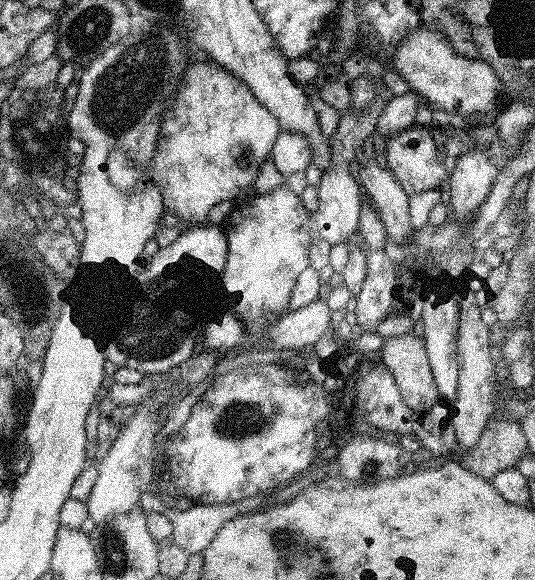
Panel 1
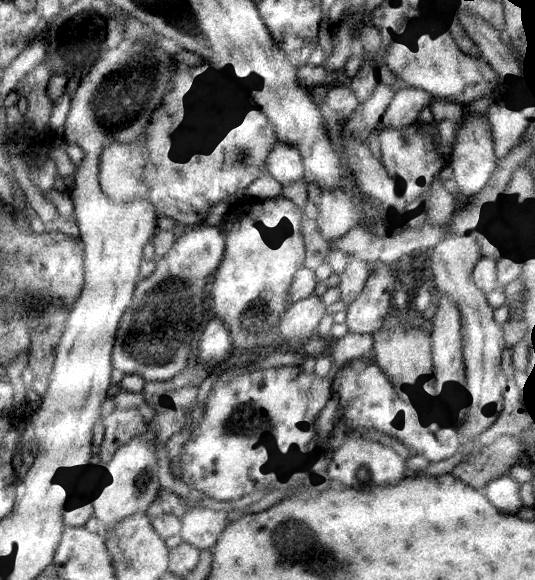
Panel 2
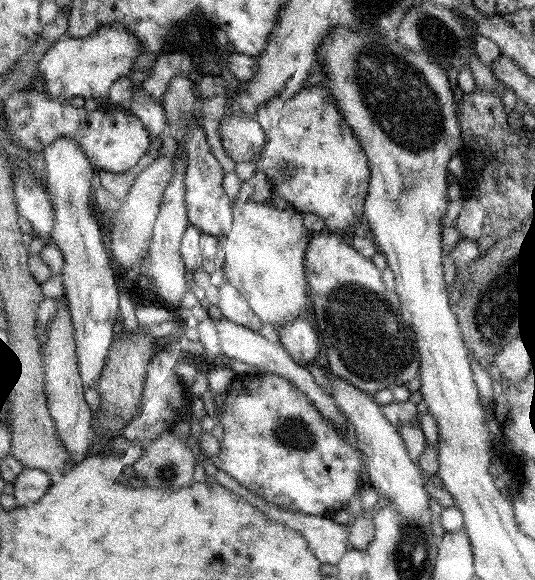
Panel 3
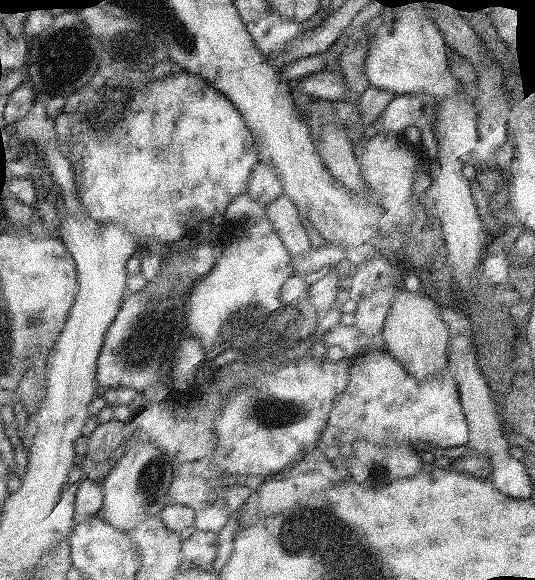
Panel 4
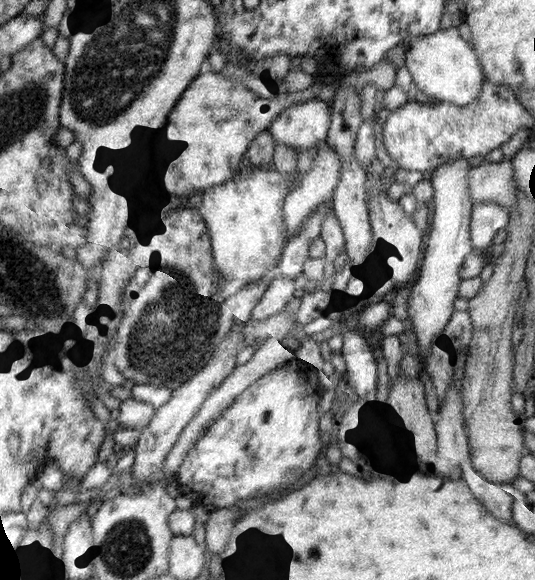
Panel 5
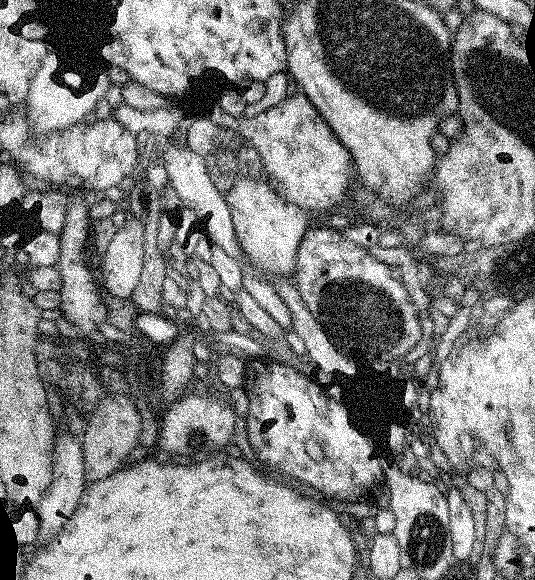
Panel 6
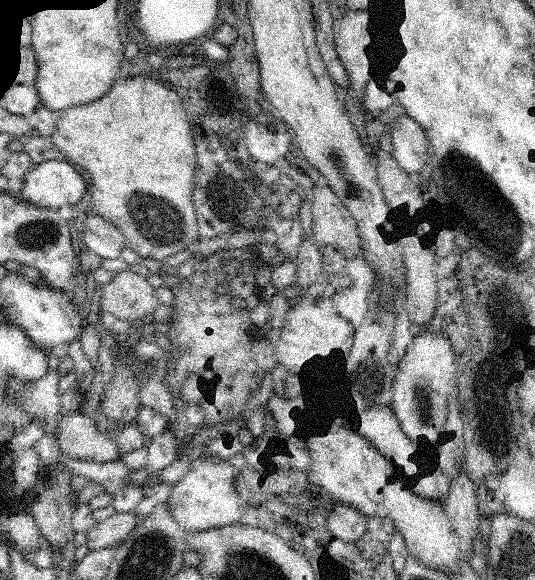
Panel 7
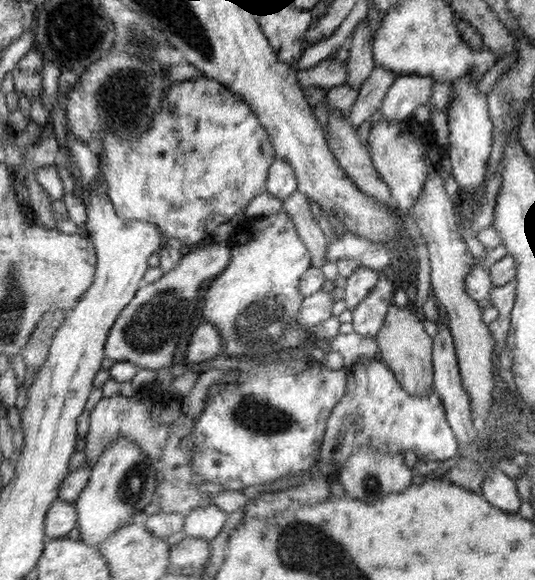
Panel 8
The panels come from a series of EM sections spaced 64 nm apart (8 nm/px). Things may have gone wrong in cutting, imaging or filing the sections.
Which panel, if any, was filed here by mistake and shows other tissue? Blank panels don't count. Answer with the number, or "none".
7

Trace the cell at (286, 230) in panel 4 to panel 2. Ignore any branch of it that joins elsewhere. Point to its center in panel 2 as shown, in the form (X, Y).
(318, 247)

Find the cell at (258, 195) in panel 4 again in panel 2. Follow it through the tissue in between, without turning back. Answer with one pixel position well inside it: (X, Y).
(285, 165)

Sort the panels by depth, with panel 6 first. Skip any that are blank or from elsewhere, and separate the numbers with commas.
6, 5, 3, 1, 2, 8, 4

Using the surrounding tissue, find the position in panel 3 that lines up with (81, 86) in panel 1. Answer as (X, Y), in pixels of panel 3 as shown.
(452, 101)

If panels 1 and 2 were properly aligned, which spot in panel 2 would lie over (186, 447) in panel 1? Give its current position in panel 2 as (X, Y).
(192, 449)

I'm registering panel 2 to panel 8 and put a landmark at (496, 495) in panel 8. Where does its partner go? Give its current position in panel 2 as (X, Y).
(495, 494)

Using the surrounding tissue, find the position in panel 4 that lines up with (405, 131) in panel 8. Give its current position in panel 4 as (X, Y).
(397, 146)

